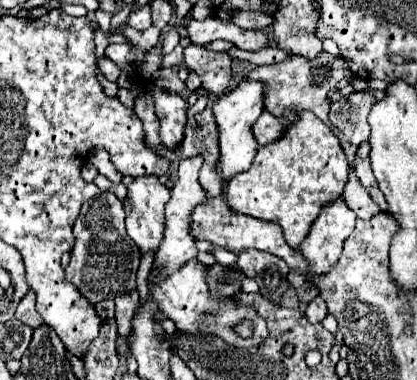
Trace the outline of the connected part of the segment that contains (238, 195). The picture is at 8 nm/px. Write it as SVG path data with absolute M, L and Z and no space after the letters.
M302 111L300 121L290 123L284 137L258 147L248 171L236 175L224 189L232 211L262 221L278 223L290 247L298 247L308 235L320 209L342 195L348 181L348 161L336 139L314 113Z

